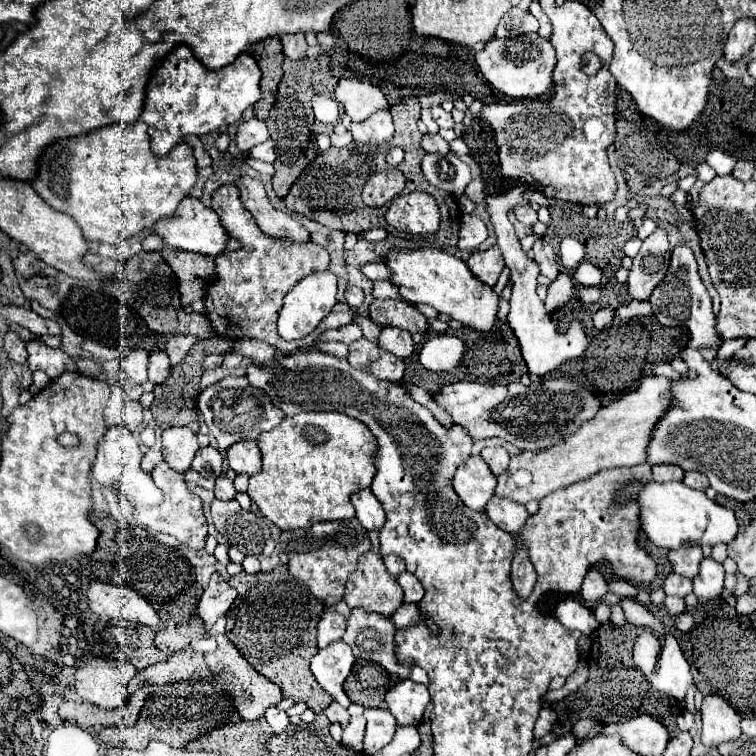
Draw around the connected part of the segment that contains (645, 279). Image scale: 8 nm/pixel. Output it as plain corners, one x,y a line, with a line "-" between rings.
657,228
651,234
639,254
633,258
633,268
629,270
627,292
631,300
649,300
659,280
665,276
671,258
671,246
667,242
665,230

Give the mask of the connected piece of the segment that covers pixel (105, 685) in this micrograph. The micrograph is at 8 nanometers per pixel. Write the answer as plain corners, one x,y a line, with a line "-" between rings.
89,658
73,676
73,688
79,696
91,692
91,704
101,708
121,706
129,692
127,684
135,674
131,662
109,662
103,658

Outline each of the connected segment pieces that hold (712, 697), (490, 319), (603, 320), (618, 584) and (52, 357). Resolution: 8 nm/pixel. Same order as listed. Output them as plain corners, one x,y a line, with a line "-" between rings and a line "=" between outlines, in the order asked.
708,694
701,705
701,742
707,748
717,748
723,742
735,740
741,734
739,714
717,694
=
419,248
419,250
391,250
387,258
391,268
391,282
399,286
399,292
405,300
415,304
429,304
439,314
445,314
451,320
461,322
467,328
487,332
493,330
499,310
499,294
477,280
469,266
443,250
437,248
=
601,308
593,316
593,326
595,326
595,330
603,330
611,324
611,320
613,320
613,310
611,308
=
615,580
615,582
609,584
609,592
617,594
619,598
635,598
639,590
631,582
627,582
627,580
=
27,340
25,348
29,352
29,368
43,370
49,378
57,378
65,370
75,370
75,362
61,348
49,348
41,340

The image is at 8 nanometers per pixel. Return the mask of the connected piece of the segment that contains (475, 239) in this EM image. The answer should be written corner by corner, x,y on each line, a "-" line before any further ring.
463,216
459,230
459,248
465,252
477,250
477,246
487,238
487,228
477,216

